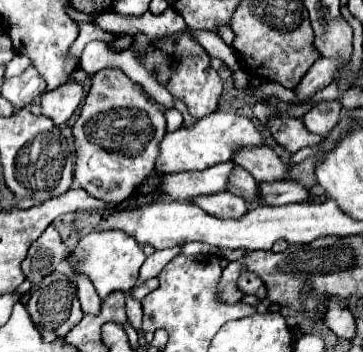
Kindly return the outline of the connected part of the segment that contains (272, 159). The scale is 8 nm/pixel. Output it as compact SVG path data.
M270 146L258 148L242 148L234 162L246 168L258 182L276 182L288 176L288 166L280 160L280 156Z

